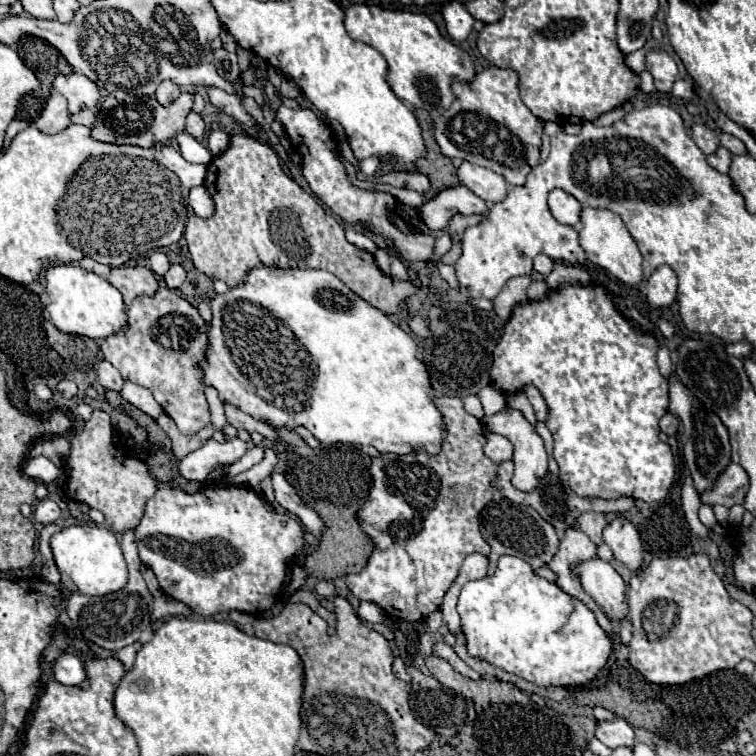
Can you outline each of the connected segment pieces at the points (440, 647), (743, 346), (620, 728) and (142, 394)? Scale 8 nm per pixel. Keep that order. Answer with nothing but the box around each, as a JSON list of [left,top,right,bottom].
[[433,641,479,679],[725,341,753,359],[595,719,633,749],[121,381,163,419]]

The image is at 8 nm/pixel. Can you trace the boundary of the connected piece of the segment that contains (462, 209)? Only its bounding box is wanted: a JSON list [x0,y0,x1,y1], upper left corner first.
[421,185,487,229]

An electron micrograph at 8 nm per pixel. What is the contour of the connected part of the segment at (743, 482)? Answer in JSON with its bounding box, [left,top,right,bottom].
[699,463,749,507]

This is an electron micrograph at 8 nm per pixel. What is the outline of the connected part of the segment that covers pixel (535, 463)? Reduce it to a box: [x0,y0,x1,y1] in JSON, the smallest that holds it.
[483,411,547,493]

